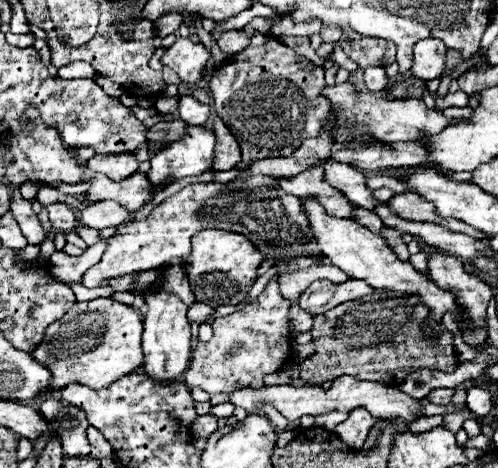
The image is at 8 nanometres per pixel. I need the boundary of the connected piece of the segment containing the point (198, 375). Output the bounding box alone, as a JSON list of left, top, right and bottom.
[184,280,292,394]

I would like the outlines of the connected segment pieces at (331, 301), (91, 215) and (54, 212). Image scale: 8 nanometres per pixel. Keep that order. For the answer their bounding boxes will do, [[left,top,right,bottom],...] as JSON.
[[300,280,374,314],[78,200,134,228],[46,204,76,230]]

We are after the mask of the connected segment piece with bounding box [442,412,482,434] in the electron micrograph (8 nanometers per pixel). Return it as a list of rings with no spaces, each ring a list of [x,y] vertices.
[[[452,412],[452,414],[446,414],[446,416],[444,416],[442,426],[444,426],[444,428],[448,428],[450,432],[454,432],[454,434],[456,434],[468,418],[474,418],[474,420],[482,422],[482,416],[478,416],[478,414],[460,414],[460,412]]]

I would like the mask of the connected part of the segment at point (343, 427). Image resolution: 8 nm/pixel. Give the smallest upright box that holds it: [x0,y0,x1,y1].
[336,408,380,450]

